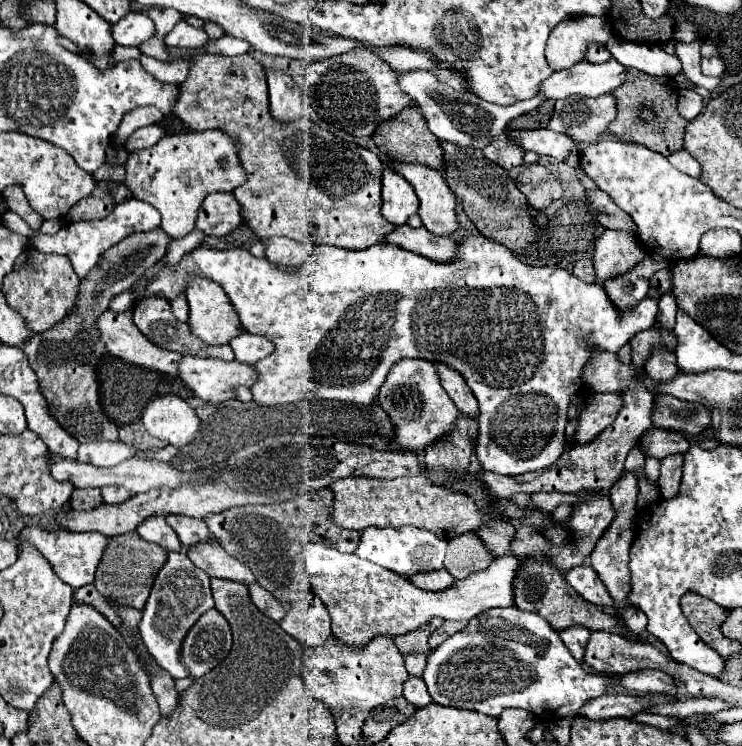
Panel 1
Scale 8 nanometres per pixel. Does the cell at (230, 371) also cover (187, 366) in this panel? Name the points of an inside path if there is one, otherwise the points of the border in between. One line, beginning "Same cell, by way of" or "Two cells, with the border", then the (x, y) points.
Same cell, by way of (188, 365)

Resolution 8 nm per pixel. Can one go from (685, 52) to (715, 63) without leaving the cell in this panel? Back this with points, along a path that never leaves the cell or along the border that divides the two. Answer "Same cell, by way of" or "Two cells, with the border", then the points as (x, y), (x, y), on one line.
Two cells, with the border (703, 57), (701, 59), (701, 69), (703, 75), (709, 77), (722, 78)

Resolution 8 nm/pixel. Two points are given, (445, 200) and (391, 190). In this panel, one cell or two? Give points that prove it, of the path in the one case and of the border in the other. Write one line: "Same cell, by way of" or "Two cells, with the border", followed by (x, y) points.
Two cells, with the border (393, 169), (404, 176), (414, 187), (416, 196), (420, 199), (417, 213)

